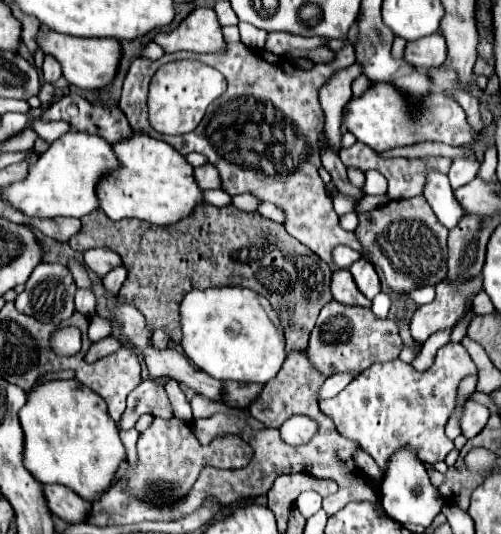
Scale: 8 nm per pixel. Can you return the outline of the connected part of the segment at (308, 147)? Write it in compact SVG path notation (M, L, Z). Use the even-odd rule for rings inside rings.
M345 41L345 47L337 53L337 59L331 65L315 65L311 71L297 69L287 57L273 55L265 49L251 49L243 43L229 43L227 53L195 53L193 59L199 59L225 75L229 89L209 105L195 131L183 137L169 137L153 131L147 121L147 87L161 65L177 59L187 59L187 53L177 51L163 55L159 61L145 57L133 61L119 101L131 129L167 141L179 153L203 153L219 169L223 177L223 191L229 195L251 193L261 201L271 201L281 207L287 213L287 233L317 253L331 267L331 271L340 270L331 259L331 251L337 245L361 251L361 245L353 233L339 227L337 213L333 211L325 183L319 177L319 131L323 131L319 87L323 87L323 83L327 83L337 69L349 67L355 61L351 43ZM265 167L269 167L269 173Z

